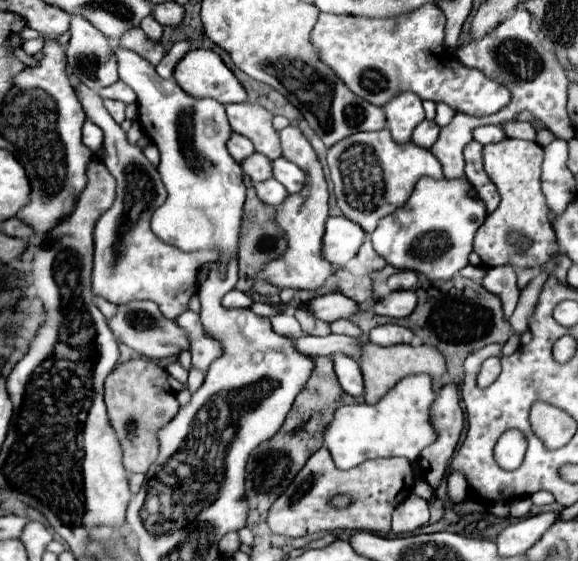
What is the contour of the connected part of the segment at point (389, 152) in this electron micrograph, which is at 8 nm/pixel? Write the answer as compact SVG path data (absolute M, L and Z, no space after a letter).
M386 128L378 132L358 132L342 142L336 142L328 150L328 166L342 214L358 222L368 234L376 228L380 218L404 206L422 176L444 178L442 166L430 150L420 148L414 142L398 144Z

